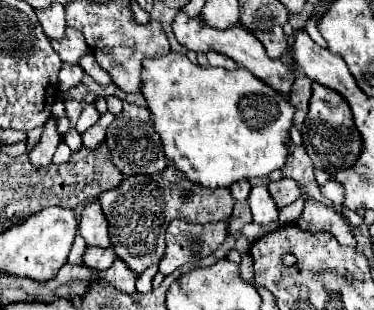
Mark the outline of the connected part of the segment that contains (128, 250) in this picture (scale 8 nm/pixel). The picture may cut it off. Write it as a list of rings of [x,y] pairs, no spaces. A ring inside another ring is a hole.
[[[168,165],[164,173],[158,175],[130,175],[120,183],[120,187],[102,193],[98,203],[102,205],[102,211],[108,219],[110,241],[116,255],[136,273],[142,273],[150,265],[160,263],[166,253],[166,227],[172,219],[198,225],[218,223],[228,219],[234,207],[230,189],[202,189],[202,185],[194,185],[188,177],[182,177],[174,165]],[[184,189],[192,193],[190,201],[180,199]]]

